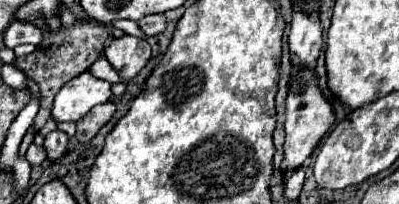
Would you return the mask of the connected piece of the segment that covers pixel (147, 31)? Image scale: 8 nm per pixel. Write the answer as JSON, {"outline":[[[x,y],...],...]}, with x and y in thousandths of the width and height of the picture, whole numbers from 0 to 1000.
{"outline":[[[366,78],[366,88],[346,98],[346,127],[361,157],[361,176],[391,176],[391,167],[411,157],[416,88],[411,78]]]}

